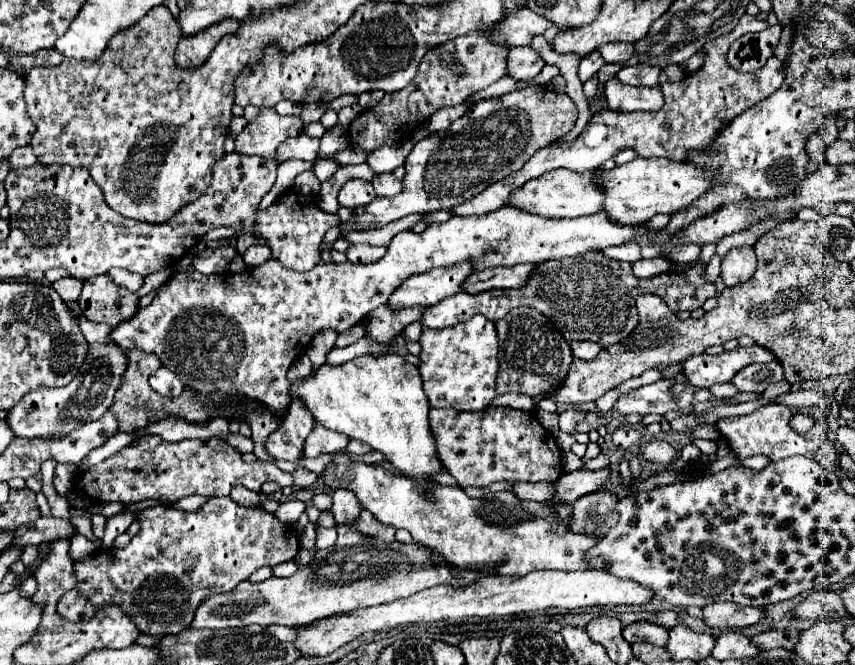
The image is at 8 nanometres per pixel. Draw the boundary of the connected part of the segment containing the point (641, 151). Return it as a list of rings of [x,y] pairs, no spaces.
[[[745,14],[739,24],[729,32],[723,34],[709,44],[701,48],[703,52],[703,66],[695,72],[687,72],[685,78],[679,82],[665,82],[661,86],[665,96],[665,106],[659,112],[613,112],[605,110],[591,118],[591,122],[585,126],[585,130],[579,134],[579,138],[573,144],[551,144],[545,146],[521,168],[521,172],[515,172],[513,176],[507,176],[505,180],[499,180],[497,184],[491,184],[481,196],[475,196],[473,200],[465,200],[465,204],[453,208],[457,216],[471,216],[471,214],[487,214],[507,204],[509,196],[519,190],[525,182],[543,176],[545,172],[567,168],[573,172],[585,172],[599,168],[605,160],[613,158],[621,148],[635,148],[639,156],[653,158],[653,156],[665,156],[671,160],[687,160],[689,152],[701,152],[717,140],[721,130],[739,116],[745,108],[753,106],[761,98],[773,94],[785,80],[785,66],[779,58],[771,56],[767,64],[753,72],[743,74],[733,70],[727,64],[727,52],[729,46],[743,36],[745,32],[757,32],[767,28],[767,20],[759,20],[757,16]]]

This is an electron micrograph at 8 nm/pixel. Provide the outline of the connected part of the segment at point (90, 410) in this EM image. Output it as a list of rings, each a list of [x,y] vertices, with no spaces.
[[[87,318],[83,322],[79,322],[79,326],[81,326],[81,330],[87,330],[87,332],[83,332],[83,336],[89,344],[89,352],[87,352],[87,358],[81,364],[77,376],[73,378],[71,384],[67,384],[63,388],[37,388],[35,392],[25,394],[19,400],[19,404],[15,408],[11,408],[7,414],[9,426],[13,428],[15,436],[21,436],[21,438],[63,436],[71,428],[77,428],[77,424],[97,420],[113,404],[113,396],[115,396],[117,388],[121,386],[121,378],[129,366],[127,352],[123,348],[119,348],[113,340],[109,340],[109,334],[111,334],[109,326],[89,322]]]

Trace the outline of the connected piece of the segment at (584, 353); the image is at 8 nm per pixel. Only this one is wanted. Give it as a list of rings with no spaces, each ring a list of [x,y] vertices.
[[[571,342],[571,352],[575,358],[591,360],[591,358],[597,358],[597,354],[601,352],[601,346],[595,342]]]

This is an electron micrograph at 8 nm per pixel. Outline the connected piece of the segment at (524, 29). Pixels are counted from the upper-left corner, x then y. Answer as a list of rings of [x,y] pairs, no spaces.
[[[523,8],[523,12],[505,18],[505,22],[495,32],[495,42],[507,46],[527,46],[535,36],[543,34],[551,26],[553,22],[545,16],[539,16],[529,8]]]

